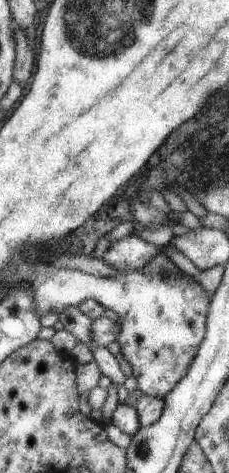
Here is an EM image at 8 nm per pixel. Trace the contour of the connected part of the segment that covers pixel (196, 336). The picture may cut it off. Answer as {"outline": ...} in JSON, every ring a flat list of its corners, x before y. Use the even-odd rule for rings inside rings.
{"outline":[[55,268,54,274,50,277,46,277,45,282,37,288,33,294,33,303,35,304,35,313,37,315,44,315,45,313,52,311,57,315,59,312,68,305,78,306,83,300,92,299,98,304,101,304,105,309,112,310,117,315,119,322,121,323,121,329,117,332,115,341,118,342,120,347,120,353,127,360,130,365,132,374,131,376,136,379,138,383,137,394,150,395,151,397,160,397,164,398,166,395,175,388,175,384,179,382,180,379,186,375,187,368,194,360,196,354,198,354,199,344,203,340,203,336,206,334,206,320,207,320,207,308,211,302,211,298,206,294,204,289,200,287,200,284,197,281,184,273,145,273,141,269,136,269,127,273,122,273,121,275,116,275,113,277,99,277,96,275,91,275,88,273,83,273,80,271,73,271,70,269]]}

